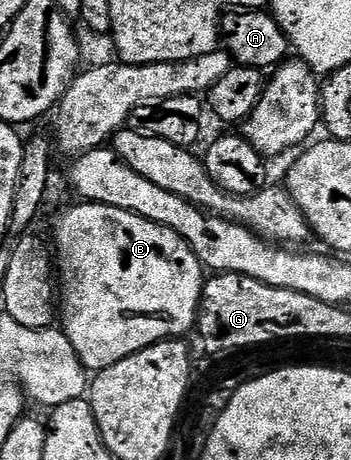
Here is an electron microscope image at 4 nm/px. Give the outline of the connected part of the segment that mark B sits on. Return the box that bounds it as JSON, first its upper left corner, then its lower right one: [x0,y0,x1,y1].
[55,203,206,371]

